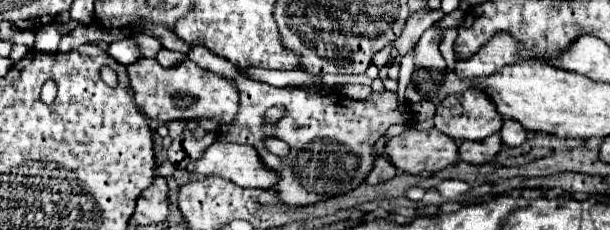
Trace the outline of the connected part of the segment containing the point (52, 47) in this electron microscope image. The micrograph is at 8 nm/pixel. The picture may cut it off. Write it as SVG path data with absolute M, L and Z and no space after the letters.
M54 21L54 23L50 23L50 27L42 27L42 31L36 33L34 49L42 51L42 53L56 53L62 35L64 33L60 31L60 21Z

